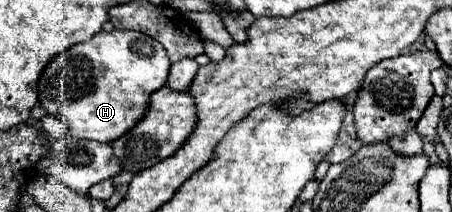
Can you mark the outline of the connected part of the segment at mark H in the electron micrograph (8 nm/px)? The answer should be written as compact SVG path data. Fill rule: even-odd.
M130 30L98 32L90 42L72 46L46 66L38 102L48 114L66 120L74 138L112 142L142 118L148 96L166 84L168 70L170 60L158 40Z

